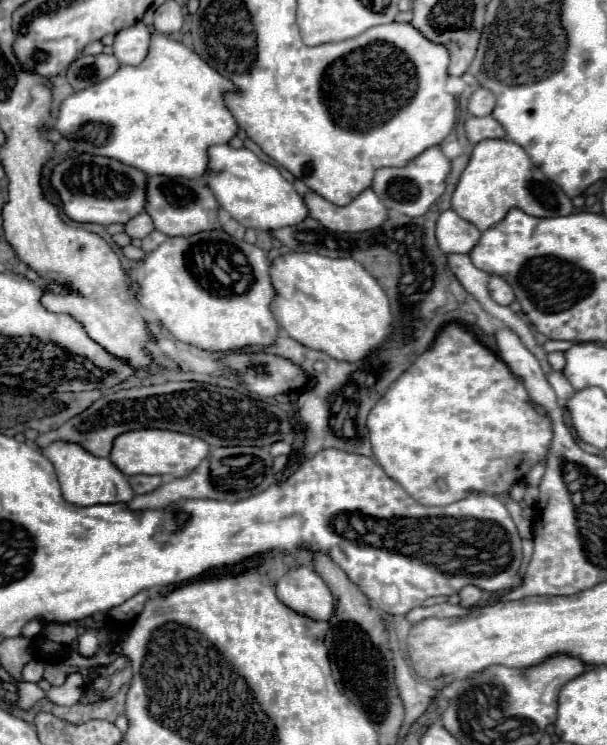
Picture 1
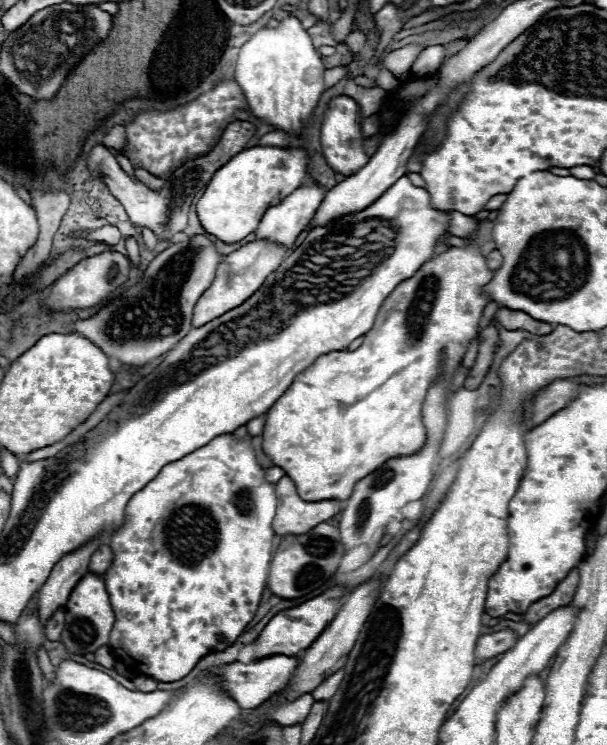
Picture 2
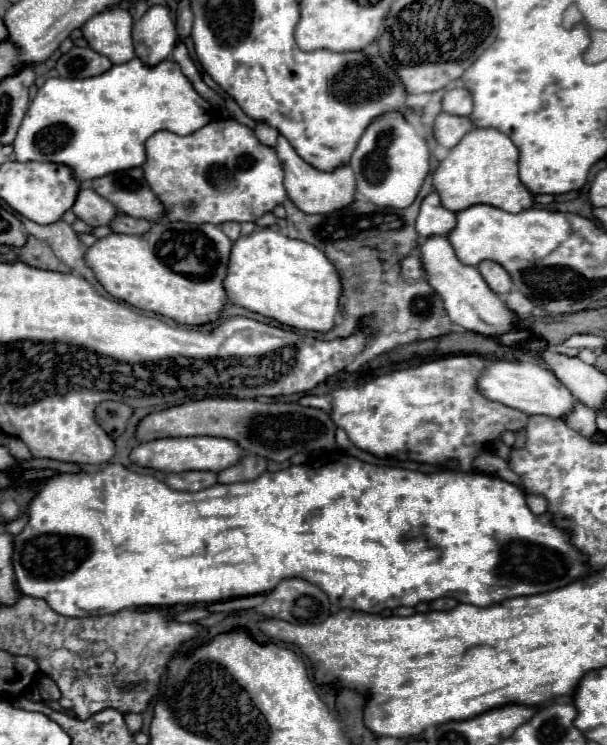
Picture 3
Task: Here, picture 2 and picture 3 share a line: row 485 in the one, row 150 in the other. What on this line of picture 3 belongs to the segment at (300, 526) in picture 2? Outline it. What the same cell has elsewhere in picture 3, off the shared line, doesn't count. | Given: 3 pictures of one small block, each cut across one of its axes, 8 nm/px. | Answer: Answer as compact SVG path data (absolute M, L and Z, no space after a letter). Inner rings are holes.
M284 136L278 138L276 154L284 168L284 188L288 192L288 198L294 202L298 210L306 214L328 214L328 212L346 208L348 204L352 204L352 200L356 200L356 176L352 176L352 168L342 166L342 168L336 168L334 172L320 172L310 164L306 164L294 152L294 148L288 144Z

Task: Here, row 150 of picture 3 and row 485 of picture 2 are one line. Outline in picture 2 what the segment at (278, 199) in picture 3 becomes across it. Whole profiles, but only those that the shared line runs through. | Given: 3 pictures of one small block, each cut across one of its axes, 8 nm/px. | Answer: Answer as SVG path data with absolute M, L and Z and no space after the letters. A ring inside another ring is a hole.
M222 434L222 436L214 438L210 444L206 444L204 448L198 448L196 452L192 452L172 464L166 464L152 482L148 482L140 492L136 492L132 496L132 500L126 506L124 522L118 526L118 530L114 530L110 534L108 546L114 552L114 560L104 574L104 584L110 594L114 614L116 614L116 622L110 632L110 642L108 642L112 656L116 660L120 660L122 664L126 664L128 668L136 670L138 674L144 674L158 682L174 682L174 680L184 678L202 656L210 654L212 650L228 648L244 632L248 622L254 618L260 598L262 598L262 592L266 588L268 566L272 560L272 544L270 542L274 538L272 520L274 520L276 504L278 504L278 500L276 500L274 484L266 480L266 468L262 468L256 460L256 454L252 448L252 436L236 438L232 434Z

